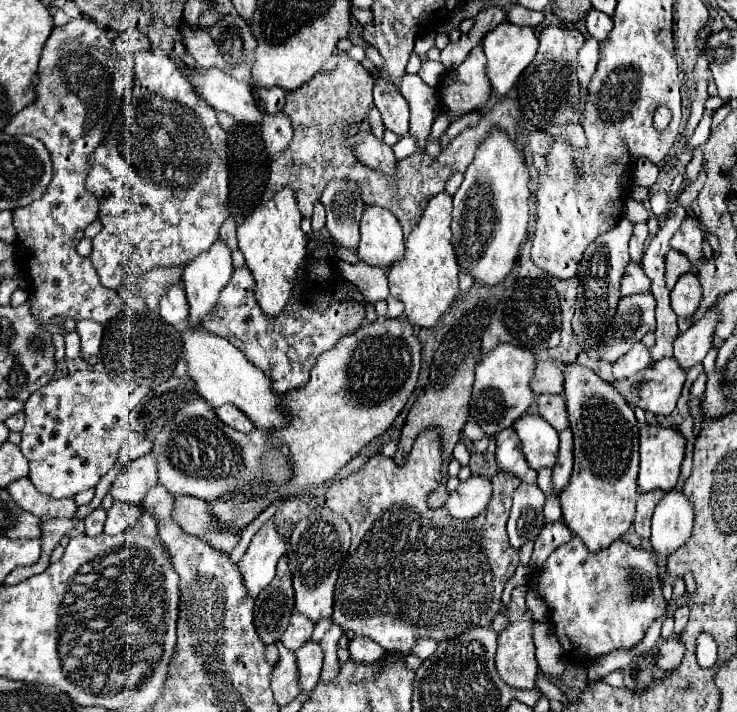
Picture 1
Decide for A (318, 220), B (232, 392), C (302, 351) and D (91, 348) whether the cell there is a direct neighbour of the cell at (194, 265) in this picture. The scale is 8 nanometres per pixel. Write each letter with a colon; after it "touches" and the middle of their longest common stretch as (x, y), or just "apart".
A: apart
B: touches (193, 327)
C: touches (218, 297)
D: apart

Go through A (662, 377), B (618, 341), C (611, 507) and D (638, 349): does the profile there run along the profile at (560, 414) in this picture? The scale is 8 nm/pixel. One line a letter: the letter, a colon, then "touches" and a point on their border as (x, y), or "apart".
A: apart
B: apart
C: touches (566, 410)
D: apart

